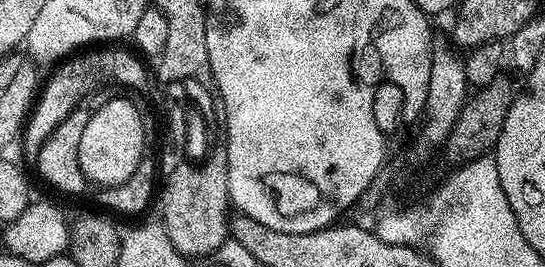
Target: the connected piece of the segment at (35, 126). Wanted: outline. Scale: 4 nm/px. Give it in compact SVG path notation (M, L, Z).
M108 44L103 48L88 48L83 52L73 53L53 69L57 70L49 76L45 86L43 83L22 130L24 154L28 160L36 159L40 146L50 136L50 132L54 132L54 128L58 128L58 124L62 124L62 120L66 120L66 116L74 112L77 104L90 95L107 87L122 88L122 86L140 90L136 92L144 92L142 90L148 86L148 70L143 66L145 63L131 49L119 50L118 47L116 44Z

